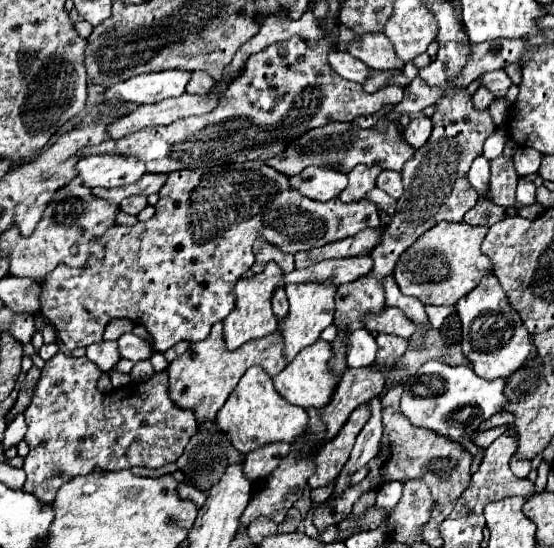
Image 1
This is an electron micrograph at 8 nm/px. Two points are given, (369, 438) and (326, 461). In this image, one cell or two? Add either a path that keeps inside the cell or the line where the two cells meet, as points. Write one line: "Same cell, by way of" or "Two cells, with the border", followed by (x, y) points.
Two cells, with the border (336, 481), (350, 458), (358, 435), (363, 431), (371, 417), (368, 403)

